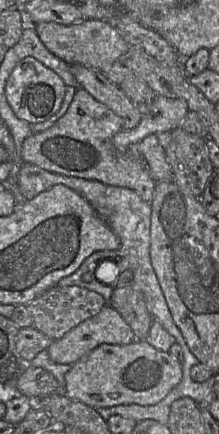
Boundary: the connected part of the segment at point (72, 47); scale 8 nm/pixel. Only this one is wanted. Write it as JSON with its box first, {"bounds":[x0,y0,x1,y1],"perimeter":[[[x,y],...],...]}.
{"bounds":[33,19,132,72],"perimeter":[[[87,19],[70,25],[39,22],[33,25],[45,47],[68,65],[79,64],[101,72],[107,72],[116,60],[127,55],[132,49],[119,32],[106,20]]]}

